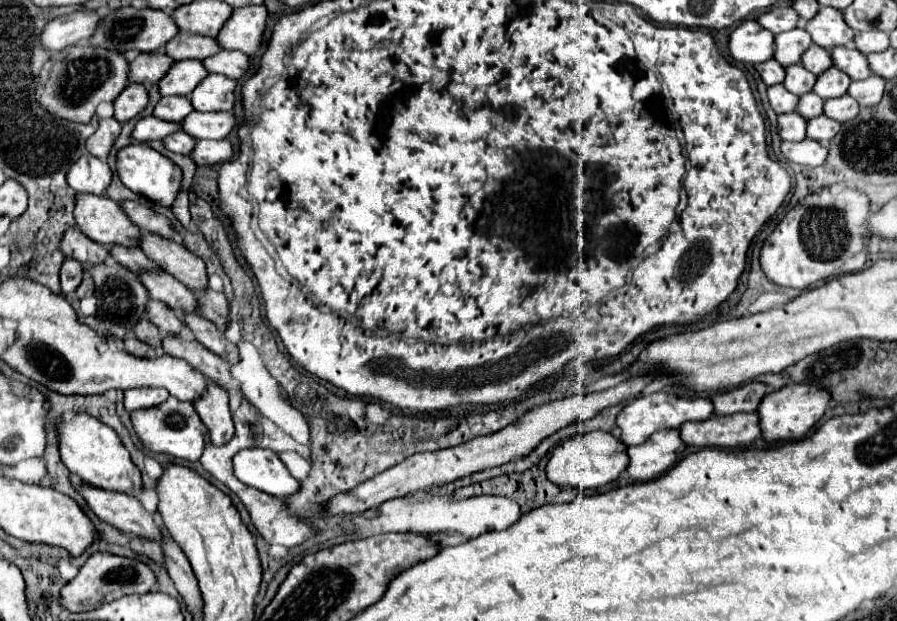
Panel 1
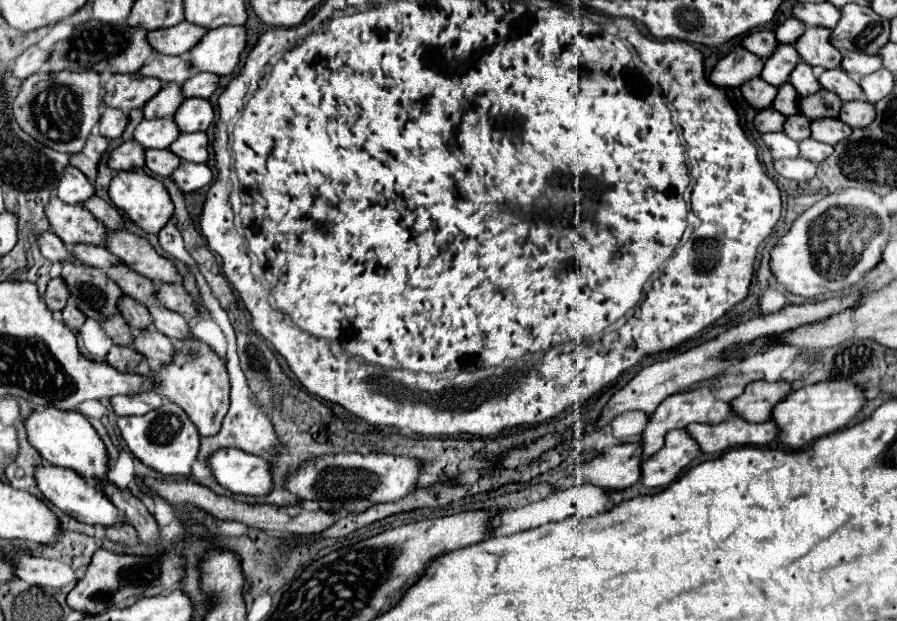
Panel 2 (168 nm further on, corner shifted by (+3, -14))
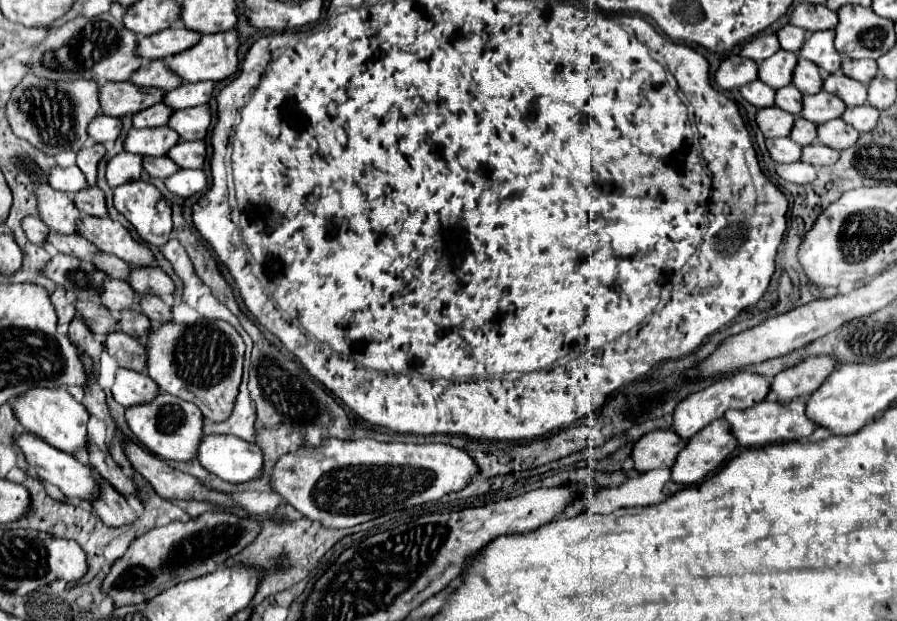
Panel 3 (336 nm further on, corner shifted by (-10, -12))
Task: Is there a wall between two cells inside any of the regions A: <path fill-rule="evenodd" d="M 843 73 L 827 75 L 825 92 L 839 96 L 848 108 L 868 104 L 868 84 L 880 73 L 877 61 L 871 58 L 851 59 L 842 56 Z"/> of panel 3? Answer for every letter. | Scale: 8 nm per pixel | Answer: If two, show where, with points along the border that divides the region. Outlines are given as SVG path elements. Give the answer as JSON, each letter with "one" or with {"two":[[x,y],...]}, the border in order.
{"A":{"two":[[842,73],[855,79],[867,84]]}}

